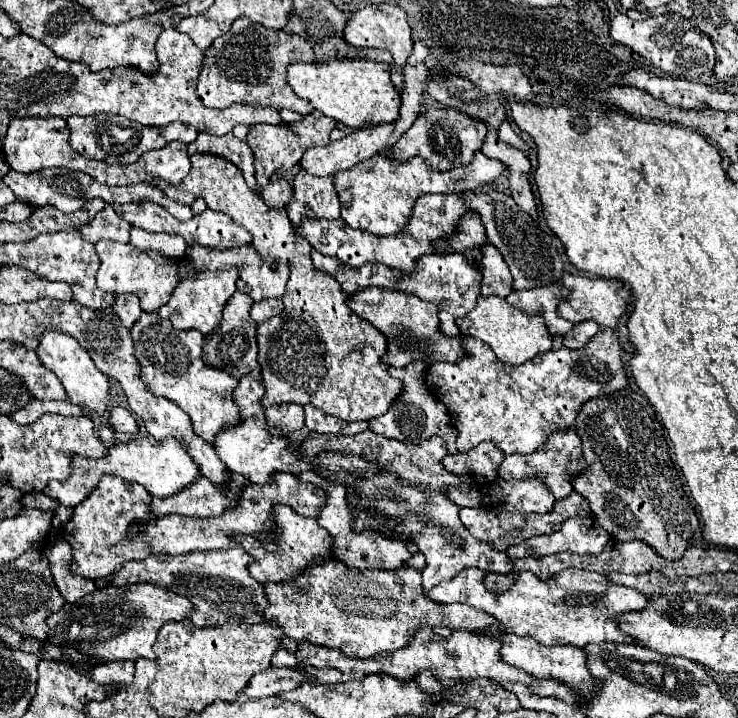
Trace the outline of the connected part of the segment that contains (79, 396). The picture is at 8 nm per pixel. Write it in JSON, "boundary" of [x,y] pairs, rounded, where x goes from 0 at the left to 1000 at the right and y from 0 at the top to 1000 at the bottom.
{"boundary":[[[62,458],[54,467],[54,481],[49,483],[51,500],[60,511],[65,511],[84,533],[84,539],[89,542],[92,558],[100,564],[111,564],[133,578],[141,575],[146,558],[149,558],[149,545],[146,545],[146,528],[141,525],[141,519],[136,519],[130,514],[130,508],[125,506],[125,500],[119,497],[119,492],[106,481],[103,472],[92,469],[92,464],[81,464],[73,458]]]}

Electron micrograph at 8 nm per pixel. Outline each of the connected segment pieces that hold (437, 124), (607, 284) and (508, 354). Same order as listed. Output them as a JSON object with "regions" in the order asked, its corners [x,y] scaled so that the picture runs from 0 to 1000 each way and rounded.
{"regions":[[[[610,149],[596,152],[580,152],[572,157],[561,174],[542,191],[542,196],[531,205],[531,213],[537,221],[550,224],[561,216],[575,219],[588,235],[612,235],[637,227],[640,216],[653,205],[659,188],[659,174],[648,166],[637,166],[634,160],[626,160]]],[[[764,380],[764,386],[759,389],[759,397],[772,403],[772,419],[759,422],[756,425],[756,436],[759,436],[759,442],[764,442],[764,444],[770,444],[775,450],[805,444],[816,455],[835,455],[837,442],[848,430],[848,419],[837,408],[840,400],[843,400],[843,394],[837,389],[821,389],[821,386],[808,386],[808,383],[797,386],[797,383]]],[[[648,414],[645,430],[640,430],[631,442],[621,444],[621,455],[626,467],[648,469],[664,481],[672,497],[688,508],[710,508],[732,492],[748,486],[748,467],[740,461],[734,442],[715,442],[705,430],[694,428],[683,414]]]]}

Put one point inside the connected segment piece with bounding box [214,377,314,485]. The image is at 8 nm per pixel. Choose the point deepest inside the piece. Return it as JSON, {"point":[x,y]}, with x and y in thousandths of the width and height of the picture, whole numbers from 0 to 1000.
{"point":[335,624]}

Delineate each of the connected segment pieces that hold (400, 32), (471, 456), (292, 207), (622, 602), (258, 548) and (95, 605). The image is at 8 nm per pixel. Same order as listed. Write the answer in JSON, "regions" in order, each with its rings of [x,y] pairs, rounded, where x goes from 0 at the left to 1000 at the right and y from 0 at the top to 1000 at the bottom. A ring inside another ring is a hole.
{"regions":[[[[512,4],[512,7],[499,7],[493,13],[485,13],[474,24],[474,29],[472,29],[469,40],[466,40],[466,54],[480,65],[526,68],[539,93],[547,93],[556,74],[558,74],[558,52],[556,52],[556,38],[550,32],[550,18],[537,7]]],[[[659,614],[634,631],[604,634],[599,639],[599,648],[610,659],[623,664],[623,670],[629,673],[656,675],[672,667],[672,656],[680,642],[683,642],[683,631],[672,620]]],[[[407,235],[398,249],[398,277],[388,286],[388,294],[398,313],[412,302],[458,305],[461,277],[450,247],[428,247]]],[[[629,792],[621,806],[626,815],[614,815],[614,806],[602,809],[576,827],[593,840],[608,841],[612,838],[629,838],[645,848],[659,851],[667,857],[675,870],[672,882],[699,882],[702,887],[721,887],[732,893],[732,898],[780,898],[791,901],[797,896],[816,896],[816,893],[832,893],[832,896],[856,896],[851,884],[843,884],[835,870],[835,857],[856,848],[870,848],[878,840],[878,831],[856,818],[832,815],[821,806],[821,801],[802,798],[802,795],[786,795],[786,792],[764,792],[764,798],[753,798],[753,804],[745,804],[743,809],[729,806],[724,798],[715,795],[699,795],[694,798],[694,815],[686,823],[664,823],[656,809],[659,798],[653,792]],[[783,826],[808,826],[818,834],[805,843],[791,845],[764,845],[762,834],[770,829]]],[[[374,703],[369,709],[369,731],[371,731],[371,753],[377,767],[363,767],[358,765],[358,756],[350,748],[336,748],[336,745],[320,745],[317,753],[331,762],[331,767],[341,776],[341,784],[336,787],[339,801],[350,812],[363,812],[363,809],[390,809],[409,798],[425,779],[436,779],[439,773],[450,770],[450,748],[444,745],[442,737],[436,737],[428,723],[415,723],[398,714],[398,709],[390,709],[388,703]]],[[[182,812],[182,815],[165,815],[165,818],[144,815],[141,820],[133,820],[130,826],[122,826],[119,831],[111,831],[103,840],[89,840],[87,848],[81,848],[79,854],[68,854],[65,893],[70,893],[70,898],[103,898],[103,904],[108,904],[108,909],[114,909],[117,915],[141,915],[141,921],[168,921],[168,918],[187,918],[187,915],[206,918],[211,915],[209,893],[211,893],[214,876],[228,865],[247,865],[257,854],[260,854],[260,840],[230,820],[220,820],[206,812]]]]}

